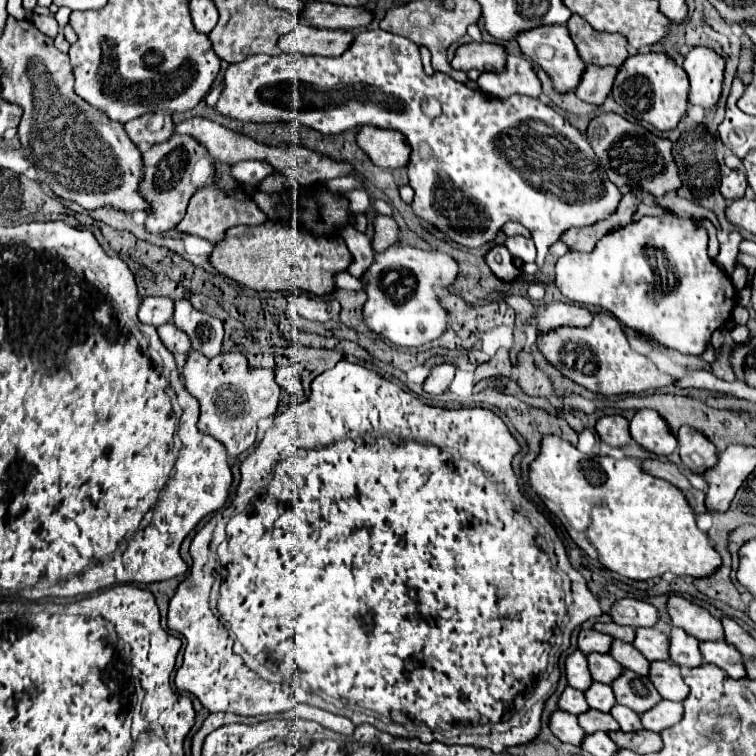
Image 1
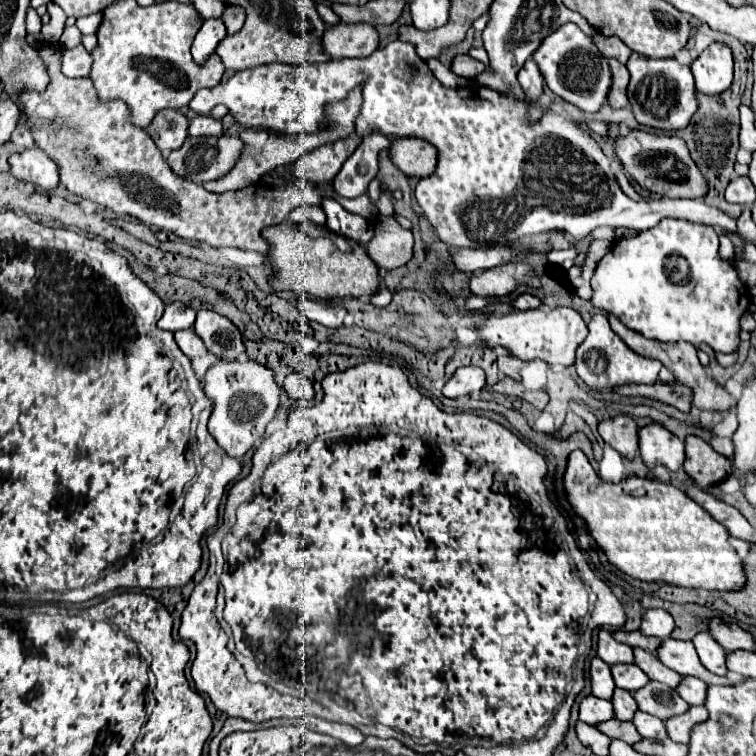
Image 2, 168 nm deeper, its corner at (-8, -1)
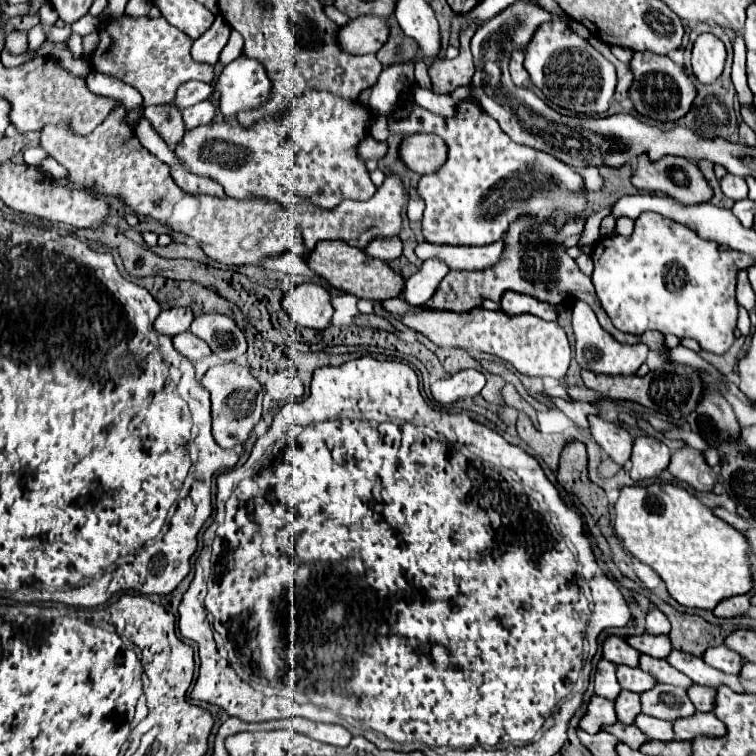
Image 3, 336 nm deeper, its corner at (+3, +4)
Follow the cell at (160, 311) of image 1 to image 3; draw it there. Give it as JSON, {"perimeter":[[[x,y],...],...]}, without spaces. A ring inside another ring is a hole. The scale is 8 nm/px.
{"perimeter":[[[175,307],[169,311],[163,311],[157,321],[155,321],[155,329],[163,335],[175,337],[175,333],[185,333],[189,331],[191,323],[193,323],[193,311],[189,307]]]}

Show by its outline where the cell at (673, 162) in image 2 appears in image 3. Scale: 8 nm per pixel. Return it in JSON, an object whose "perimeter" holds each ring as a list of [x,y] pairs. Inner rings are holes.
{"perimeter":[[[639,157],[639,165],[637,165],[637,171],[633,175],[633,185],[637,189],[643,189],[643,191],[665,193],[683,205],[707,203],[713,197],[713,189],[709,189],[709,183],[705,181],[701,171],[697,169],[697,163],[691,163],[683,157],[663,157],[657,163],[651,163],[647,157]]]}

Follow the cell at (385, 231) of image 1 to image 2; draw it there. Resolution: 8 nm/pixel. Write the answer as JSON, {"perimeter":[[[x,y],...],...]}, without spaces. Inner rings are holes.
{"perimeter":[[[378,216],[376,234],[368,244],[368,256],[378,268],[392,270],[404,266],[412,258],[414,238],[412,232],[402,228],[394,218]]]}

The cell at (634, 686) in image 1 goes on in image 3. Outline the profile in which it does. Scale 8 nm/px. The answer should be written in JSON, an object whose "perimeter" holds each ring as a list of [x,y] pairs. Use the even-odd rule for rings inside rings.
{"perimeter":[[[663,683],[655,685],[647,693],[641,693],[641,707],[645,715],[651,715],[663,721],[677,721],[681,717],[691,717],[695,713],[695,707],[689,701],[687,689],[663,685]]]}

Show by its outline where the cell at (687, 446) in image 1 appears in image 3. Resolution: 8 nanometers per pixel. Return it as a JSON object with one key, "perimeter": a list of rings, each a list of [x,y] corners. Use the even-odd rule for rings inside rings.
{"perimeter":[[[681,447],[671,455],[669,473],[695,491],[713,491],[717,483],[717,473],[705,463],[701,451],[691,447]]]}

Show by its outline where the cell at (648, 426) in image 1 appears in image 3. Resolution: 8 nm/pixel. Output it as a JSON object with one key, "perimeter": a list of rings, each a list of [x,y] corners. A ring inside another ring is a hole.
{"perimeter":[[[637,437],[633,443],[631,455],[631,479],[643,481],[651,477],[659,477],[661,471],[669,465],[669,449],[661,441],[653,437]]]}

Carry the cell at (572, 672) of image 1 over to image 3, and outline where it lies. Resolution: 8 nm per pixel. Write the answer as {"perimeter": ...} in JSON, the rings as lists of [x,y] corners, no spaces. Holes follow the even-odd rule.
{"perimeter":[[[601,659],[595,673],[595,693],[611,701],[617,699],[621,693],[621,685],[615,677],[615,671],[617,671],[617,665],[613,665],[607,659]]]}

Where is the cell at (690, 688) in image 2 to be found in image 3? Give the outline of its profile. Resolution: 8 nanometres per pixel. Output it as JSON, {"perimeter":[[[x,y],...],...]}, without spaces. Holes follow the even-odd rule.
{"perimeter":[[[691,685],[689,687],[689,699],[693,701],[697,711],[709,713],[713,711],[713,701],[715,701],[715,689],[701,687],[701,685]]]}

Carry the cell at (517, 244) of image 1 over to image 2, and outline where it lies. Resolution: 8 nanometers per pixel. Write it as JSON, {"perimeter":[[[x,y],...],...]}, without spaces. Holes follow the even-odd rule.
{"perimeter":[[[574,248],[565,249],[565,250],[548,250],[548,252],[544,252],[544,256],[546,256],[546,260],[548,262],[561,265],[566,258],[575,258],[578,252]]]}

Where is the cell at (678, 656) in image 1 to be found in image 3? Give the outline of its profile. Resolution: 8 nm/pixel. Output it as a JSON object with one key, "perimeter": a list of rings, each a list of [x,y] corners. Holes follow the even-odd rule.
{"perimeter":[[[725,645],[707,649],[705,655],[703,655],[703,659],[705,659],[705,663],[709,663],[711,667],[715,667],[715,669],[719,669],[719,671],[723,671],[723,673],[737,675],[737,677],[739,677],[739,673],[741,673],[741,665],[745,663],[745,659],[743,659],[737,651],[729,649],[729,647],[725,647]]]}

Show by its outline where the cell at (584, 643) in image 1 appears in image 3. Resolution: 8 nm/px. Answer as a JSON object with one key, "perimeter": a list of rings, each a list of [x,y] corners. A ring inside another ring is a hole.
{"perimeter":[[[607,637],[603,645],[603,657],[609,659],[615,665],[629,665],[629,667],[639,667],[639,655],[623,637]]]}

